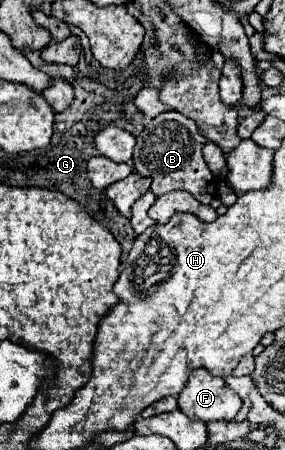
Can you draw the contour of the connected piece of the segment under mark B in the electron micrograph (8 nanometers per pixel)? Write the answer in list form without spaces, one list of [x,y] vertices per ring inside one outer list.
[[[165,111],[157,115],[139,135],[137,135],[137,145],[133,153],[135,161],[135,171],[143,177],[151,177],[151,191],[159,197],[169,191],[189,191],[197,201],[209,205],[211,199],[217,193],[217,183],[203,159],[203,145],[205,137],[201,135],[199,127],[195,121],[189,117],[175,113],[175,111]]]

